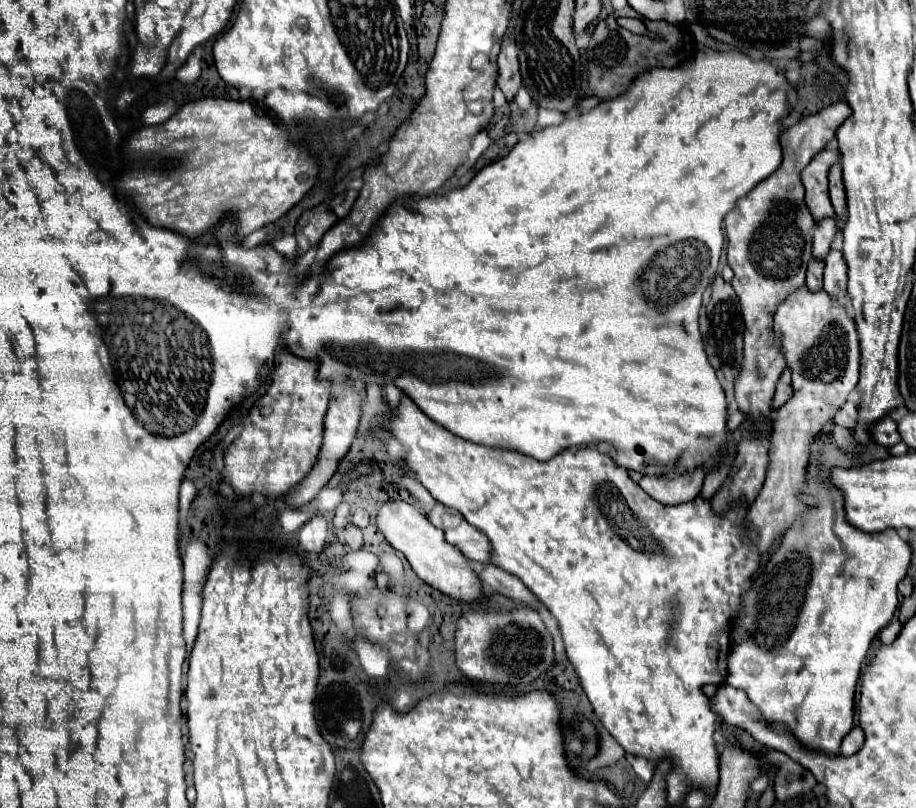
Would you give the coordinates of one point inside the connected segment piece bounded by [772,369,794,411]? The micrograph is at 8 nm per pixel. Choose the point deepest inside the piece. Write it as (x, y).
(784, 391)

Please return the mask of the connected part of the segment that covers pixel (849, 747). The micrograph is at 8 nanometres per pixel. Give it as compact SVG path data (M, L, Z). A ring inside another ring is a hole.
M854 727L842 741L842 747L840 747L840 755L844 757L850 757L854 753L858 753L858 749L862 749L864 745L864 733L860 727Z

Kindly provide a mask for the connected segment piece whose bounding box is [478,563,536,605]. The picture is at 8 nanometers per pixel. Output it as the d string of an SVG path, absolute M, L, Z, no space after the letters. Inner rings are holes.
M486 563L482 567L482 571L478 573L478 577L494 593L500 593L510 599L518 599L518 603L524 603L524 605L536 603L536 597L530 593L530 589L526 589L526 585L518 577L506 573L504 569L500 569L492 563Z

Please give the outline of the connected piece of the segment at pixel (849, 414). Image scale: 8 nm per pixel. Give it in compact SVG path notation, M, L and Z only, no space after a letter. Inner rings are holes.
M852 401L844 403L844 407L836 413L834 421L842 427L852 427L856 423L856 403L852 403Z

